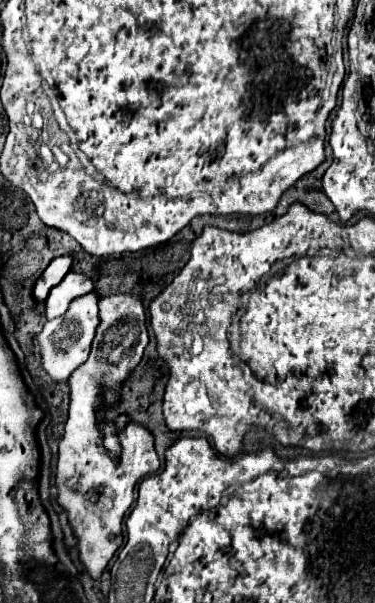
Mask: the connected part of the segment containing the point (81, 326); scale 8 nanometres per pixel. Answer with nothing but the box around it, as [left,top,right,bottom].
[37,293,99,383]

